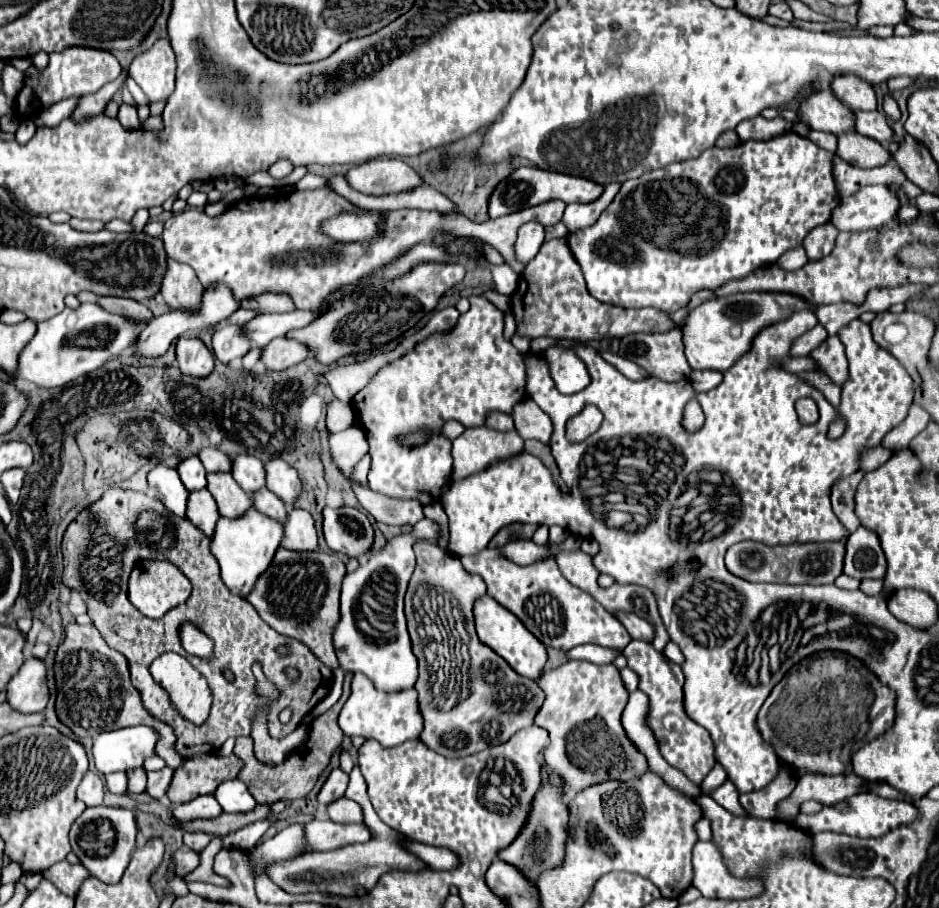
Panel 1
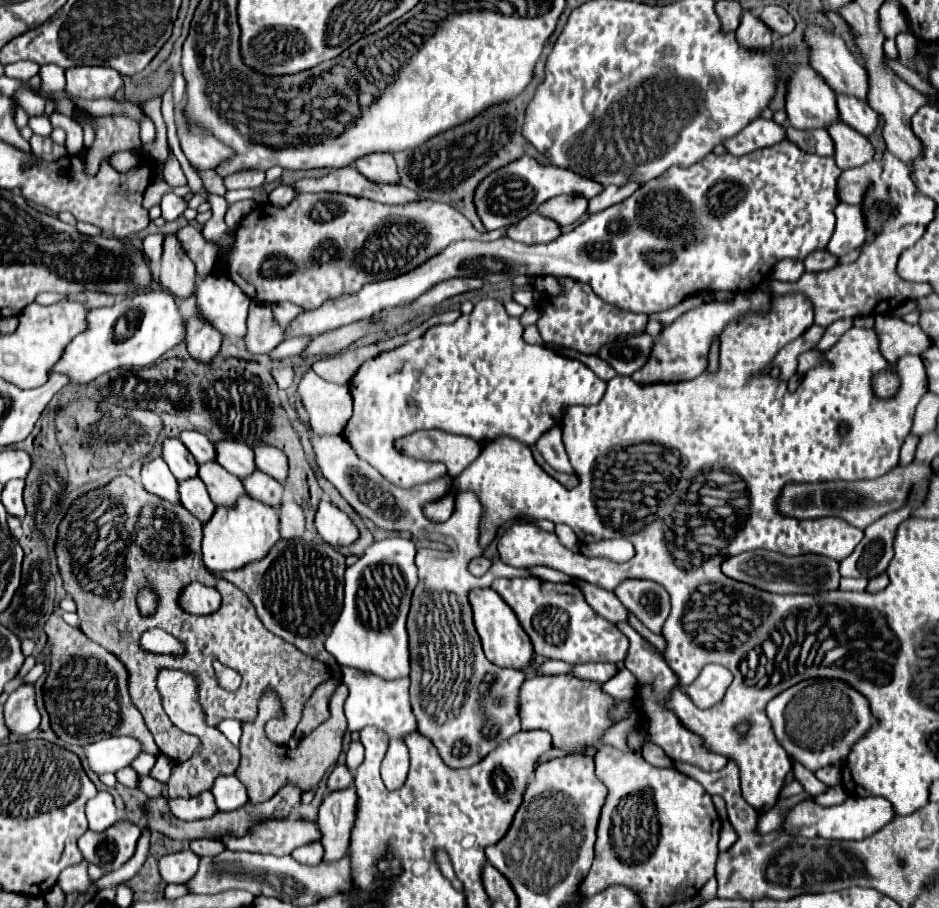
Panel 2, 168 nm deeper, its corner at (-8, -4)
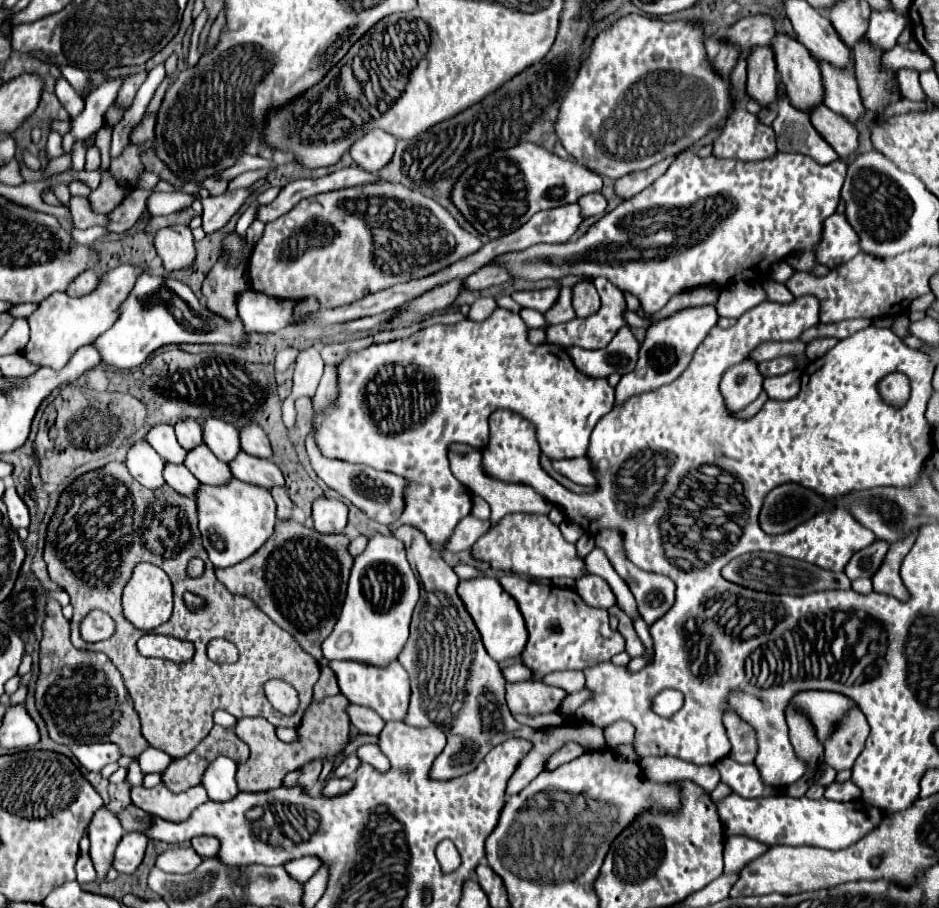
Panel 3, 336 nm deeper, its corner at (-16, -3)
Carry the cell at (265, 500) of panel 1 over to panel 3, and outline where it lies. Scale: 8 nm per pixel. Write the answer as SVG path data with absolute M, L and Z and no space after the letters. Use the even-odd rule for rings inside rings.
M240 452L240 458L236 458L236 462L230 464L230 470L234 478L268 488L268 490L272 490L274 486L284 486L284 476L274 462L252 458L246 452Z

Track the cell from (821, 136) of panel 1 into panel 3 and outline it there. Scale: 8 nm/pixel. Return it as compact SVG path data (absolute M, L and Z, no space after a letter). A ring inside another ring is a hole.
M786 96L778 104L778 118L774 120L772 128L776 132L780 152L806 154L820 164L838 160L838 154L818 134L818 130L810 122L808 114L792 108Z

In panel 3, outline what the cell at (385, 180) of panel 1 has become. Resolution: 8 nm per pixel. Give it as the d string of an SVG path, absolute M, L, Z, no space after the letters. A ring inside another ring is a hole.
M372 130L352 146L350 156L366 172L378 172L390 164L390 160L394 158L394 150L396 140L388 132Z

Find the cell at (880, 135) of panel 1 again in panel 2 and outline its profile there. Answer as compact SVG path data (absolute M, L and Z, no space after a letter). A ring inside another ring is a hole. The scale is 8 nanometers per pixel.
M838 95L836 107L840 113L840 119L856 129L862 135L872 135L878 125L878 113L862 99L856 99L852 95Z

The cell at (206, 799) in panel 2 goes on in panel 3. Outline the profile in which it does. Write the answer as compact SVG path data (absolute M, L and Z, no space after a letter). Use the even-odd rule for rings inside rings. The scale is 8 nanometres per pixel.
M158 784L154 788L132 788L132 804L170 822L188 820L190 814L208 800L208 792L202 786L194 786L182 794L170 792L164 784Z

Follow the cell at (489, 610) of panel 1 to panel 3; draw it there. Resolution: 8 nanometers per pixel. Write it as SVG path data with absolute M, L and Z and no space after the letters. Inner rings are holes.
M480 576L472 580L462 580L460 582L460 598L466 604L470 616L476 622L476 628L480 630L484 648L492 658L498 662L518 658L524 652L524 646L528 642L528 632L524 630L524 618L520 614L520 608L516 606L516 600L502 590L496 578Z

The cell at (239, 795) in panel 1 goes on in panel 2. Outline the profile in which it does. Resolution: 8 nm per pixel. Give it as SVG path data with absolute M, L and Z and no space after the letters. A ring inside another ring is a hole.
M220 775L216 777L210 793L216 799L216 807L220 811L234 811L248 803L246 787L234 775Z

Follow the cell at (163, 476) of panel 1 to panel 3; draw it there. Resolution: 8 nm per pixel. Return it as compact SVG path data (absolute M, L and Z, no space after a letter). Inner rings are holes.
M136 442L128 450L126 466L128 466L130 474L142 486L146 486L150 490L158 490L158 488L166 486L166 480L162 474L166 468L166 462L164 462L164 458L160 458L160 454L156 454L156 450L152 450L152 446L148 442Z

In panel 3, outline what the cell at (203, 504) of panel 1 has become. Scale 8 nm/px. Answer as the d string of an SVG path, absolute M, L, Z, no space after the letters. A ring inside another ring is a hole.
M166 464L164 470L164 480L168 486L172 486L176 492L184 494L184 496L196 496L200 490L200 482L194 474L190 474L190 470L186 466L170 466Z

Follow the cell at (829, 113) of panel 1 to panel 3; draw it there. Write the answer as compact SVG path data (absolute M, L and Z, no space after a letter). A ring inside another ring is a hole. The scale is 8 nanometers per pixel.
M778 34L772 48L790 104L806 114L818 104L824 104L820 64L810 56L810 52L786 34Z

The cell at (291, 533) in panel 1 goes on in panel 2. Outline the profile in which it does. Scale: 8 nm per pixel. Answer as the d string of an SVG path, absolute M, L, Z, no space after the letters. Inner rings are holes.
M294 501L280 503L280 537L294 539L304 535L304 511Z

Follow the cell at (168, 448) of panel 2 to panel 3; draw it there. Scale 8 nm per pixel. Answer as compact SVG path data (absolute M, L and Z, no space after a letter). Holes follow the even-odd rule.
M160 424L160 426L154 426L146 440L150 442L150 446L170 464L184 464L186 460L186 450L178 444L176 440L176 434L174 434L174 428L168 426L168 424Z

